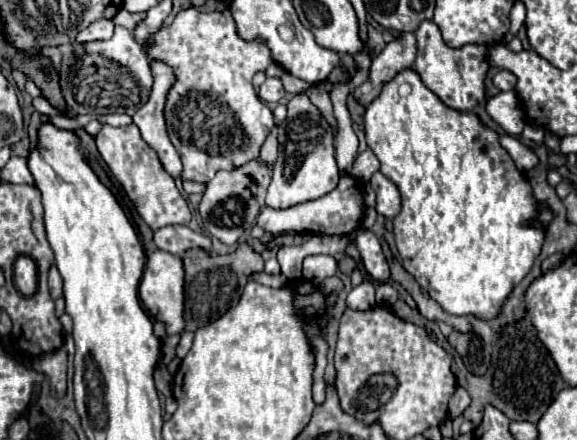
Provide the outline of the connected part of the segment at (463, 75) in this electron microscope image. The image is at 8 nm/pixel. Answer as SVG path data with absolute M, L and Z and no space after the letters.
M423 20L419 24L419 28L415 30L415 38L417 38L417 48L419 48L417 60L415 60L415 70L421 76L423 84L435 96L439 96L439 100L445 106L455 108L459 112L469 112L471 108L475 108L477 104L487 100L485 76L491 68L491 64L487 60L487 52L489 52L489 48L493 48L497 44L465 44L461 48L451 48L443 42L443 36L433 20Z

